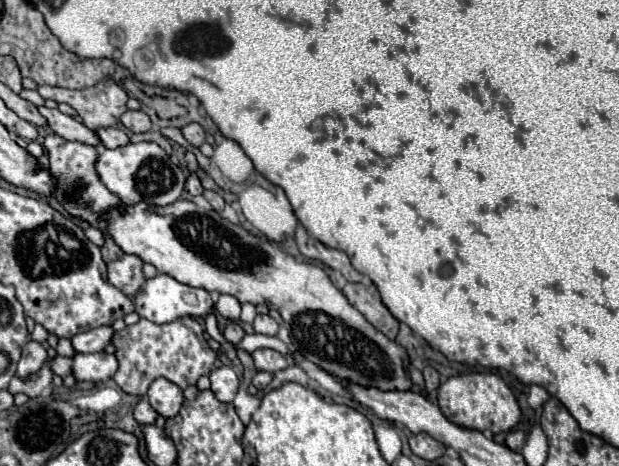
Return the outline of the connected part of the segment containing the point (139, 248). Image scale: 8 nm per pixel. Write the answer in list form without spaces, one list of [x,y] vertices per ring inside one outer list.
[[[178,199],[168,207],[152,207],[140,201],[134,205],[116,205],[100,213],[100,219],[106,221],[106,233],[124,253],[140,257],[144,263],[154,265],[160,273],[166,273],[176,281],[192,287],[234,295],[240,303],[254,303],[254,305],[264,303],[270,309],[276,309],[284,319],[284,327],[292,335],[292,345],[294,345],[292,349],[302,353],[308,361],[312,361],[320,369],[350,379],[354,383],[360,383],[364,387],[378,387],[384,391],[390,389],[406,391],[412,387],[408,375],[410,359],[404,347],[400,347],[396,341],[390,341],[376,327],[372,327],[364,319],[364,315],[346,301],[340,289],[332,285],[324,269],[310,263],[298,263],[278,245],[270,243],[264,237],[250,235],[240,225],[234,225],[224,217],[220,217],[214,209],[202,209],[186,199]]]

